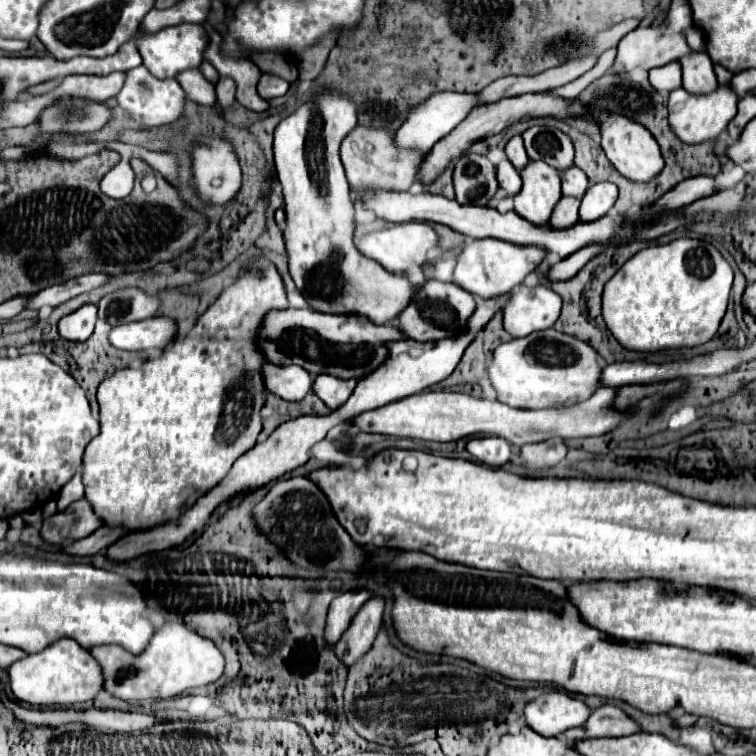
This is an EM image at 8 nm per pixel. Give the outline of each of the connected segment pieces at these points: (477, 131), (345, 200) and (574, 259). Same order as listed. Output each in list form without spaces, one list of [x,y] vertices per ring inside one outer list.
[[[541,92],[541,94],[521,94],[521,96],[513,96],[513,98],[503,98],[499,102],[493,102],[493,104],[485,104],[485,106],[479,106],[477,110],[473,110],[455,130],[451,130],[451,134],[447,134],[447,138],[439,140],[427,154],[423,166],[421,166],[421,172],[419,172],[419,184],[425,186],[429,182],[433,182],[439,172],[445,170],[445,166],[453,160],[453,158],[459,158],[463,154],[463,150],[467,150],[475,140],[483,140],[491,134],[499,134],[501,130],[505,130],[507,126],[511,126],[513,122],[521,120],[523,116],[529,116],[529,118],[539,118],[539,116],[557,116],[557,118],[565,118],[567,114],[569,116],[577,116],[577,114],[583,114],[583,106],[573,102],[573,104],[567,104],[563,98],[555,96],[553,92]]]
[[[317,88],[293,114],[283,118],[275,128],[275,170],[283,186],[285,214],[289,208],[285,228],[289,272],[311,310],[329,314],[361,314],[375,324],[391,324],[399,318],[403,308],[411,304],[419,284],[413,284],[401,274],[387,272],[375,260],[363,258],[353,244],[353,200],[349,196],[349,182],[339,160],[339,144],[355,126],[357,106],[351,94],[335,88]]]
[[[587,246],[583,250],[577,250],[575,254],[571,254],[571,256],[559,260],[557,264],[553,264],[547,276],[551,280],[567,280],[567,278],[575,276],[581,270],[581,266],[587,264],[587,260],[593,258],[595,254],[599,254],[601,250],[603,250],[603,246]]]

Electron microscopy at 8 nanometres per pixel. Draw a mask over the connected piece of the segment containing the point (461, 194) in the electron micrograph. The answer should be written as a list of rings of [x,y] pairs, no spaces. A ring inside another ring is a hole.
[[[463,154],[455,162],[453,184],[459,204],[487,206],[497,190],[495,166],[481,154]]]

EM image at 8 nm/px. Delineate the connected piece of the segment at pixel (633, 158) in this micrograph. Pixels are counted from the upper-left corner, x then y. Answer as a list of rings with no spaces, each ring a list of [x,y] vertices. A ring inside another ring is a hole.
[[[599,114],[597,120],[601,124],[603,134],[603,152],[619,174],[623,174],[633,182],[651,182],[661,174],[665,160],[661,156],[659,144],[655,142],[655,138],[647,128],[619,114]]]

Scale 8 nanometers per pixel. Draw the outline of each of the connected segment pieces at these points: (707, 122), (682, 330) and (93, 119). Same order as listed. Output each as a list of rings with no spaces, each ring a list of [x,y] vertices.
[[[729,84],[717,86],[717,90],[709,94],[691,94],[685,88],[677,88],[669,94],[669,124],[683,142],[705,142],[717,138],[727,128],[727,124],[737,114],[737,102],[739,96],[735,94],[735,90],[731,90]]]
[[[677,238],[663,246],[639,250],[615,272],[615,276],[605,284],[603,318],[611,334],[629,350],[657,352],[663,348],[691,348],[711,340],[717,332],[729,304],[731,284],[733,270],[713,244],[695,238]]]
[[[63,98],[61,102],[49,106],[39,118],[41,132],[67,132],[67,134],[85,134],[95,132],[107,124],[111,112],[105,104],[85,102],[79,98]]]

